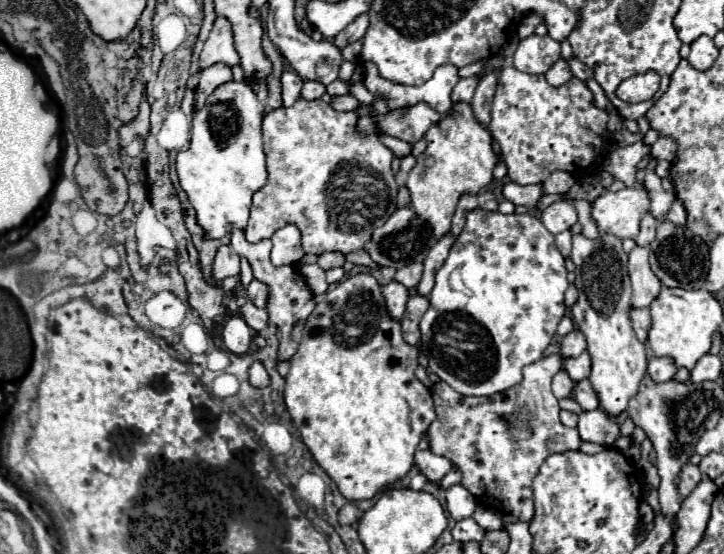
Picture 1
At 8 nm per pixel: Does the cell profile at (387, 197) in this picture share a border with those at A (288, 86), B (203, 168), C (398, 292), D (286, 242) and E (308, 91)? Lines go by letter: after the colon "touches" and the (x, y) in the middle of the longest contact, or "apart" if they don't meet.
A: touches (293, 103)
B: touches (265, 168)
C: apart
D: touches (299, 230)
E: touches (309, 100)

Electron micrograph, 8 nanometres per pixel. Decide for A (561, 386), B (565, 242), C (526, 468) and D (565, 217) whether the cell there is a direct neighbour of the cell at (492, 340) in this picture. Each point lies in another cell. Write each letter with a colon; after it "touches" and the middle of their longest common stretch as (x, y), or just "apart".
A: apart
B: touches (557, 246)
C: touches (496, 392)
D: touches (545, 226)

